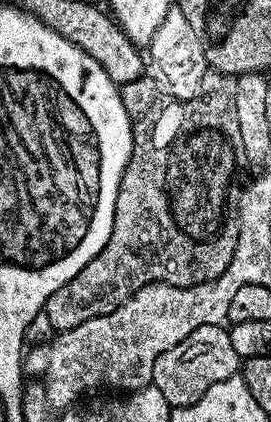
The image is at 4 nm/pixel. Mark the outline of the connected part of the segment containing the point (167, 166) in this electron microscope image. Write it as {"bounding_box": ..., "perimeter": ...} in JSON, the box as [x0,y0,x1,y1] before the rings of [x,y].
{"bounding_box":[45,86,243,332],"perimeter":[[[215,86],[210,90],[204,89],[203,93],[203,114],[207,114],[209,118],[203,118],[201,122],[179,122],[183,114],[177,114],[175,122],[173,118],[169,120],[169,114],[159,116],[161,122],[141,122],[143,114],[134,114],[131,118],[131,128],[135,131],[136,144],[131,149],[131,159],[123,173],[123,179],[119,185],[117,192],[117,204],[113,212],[113,228],[109,240],[105,244],[105,248],[101,248],[101,252],[93,260],[89,260],[89,264],[85,264],[85,268],[81,268],[81,272],[77,272],[77,276],[73,276],[73,280],[69,280],[69,284],[65,284],[61,288],[57,288],[55,295],[48,300],[45,311],[49,316],[49,324],[52,331],[62,332],[64,330],[72,330],[77,328],[77,324],[85,324],[85,320],[93,320],[97,316],[105,316],[109,312],[116,310],[121,304],[125,304],[125,300],[129,300],[141,288],[151,286],[154,282],[167,282],[171,286],[196,286],[202,282],[213,282],[221,276],[221,272],[225,272],[225,268],[229,268],[229,260],[233,260],[235,249],[237,248],[237,236],[239,235],[239,199],[241,197],[241,189],[235,183],[235,161],[243,158],[243,145],[241,144],[241,127],[237,122],[231,122],[231,114],[237,114],[234,109],[234,96],[230,89],[222,90],[221,87]]]}

